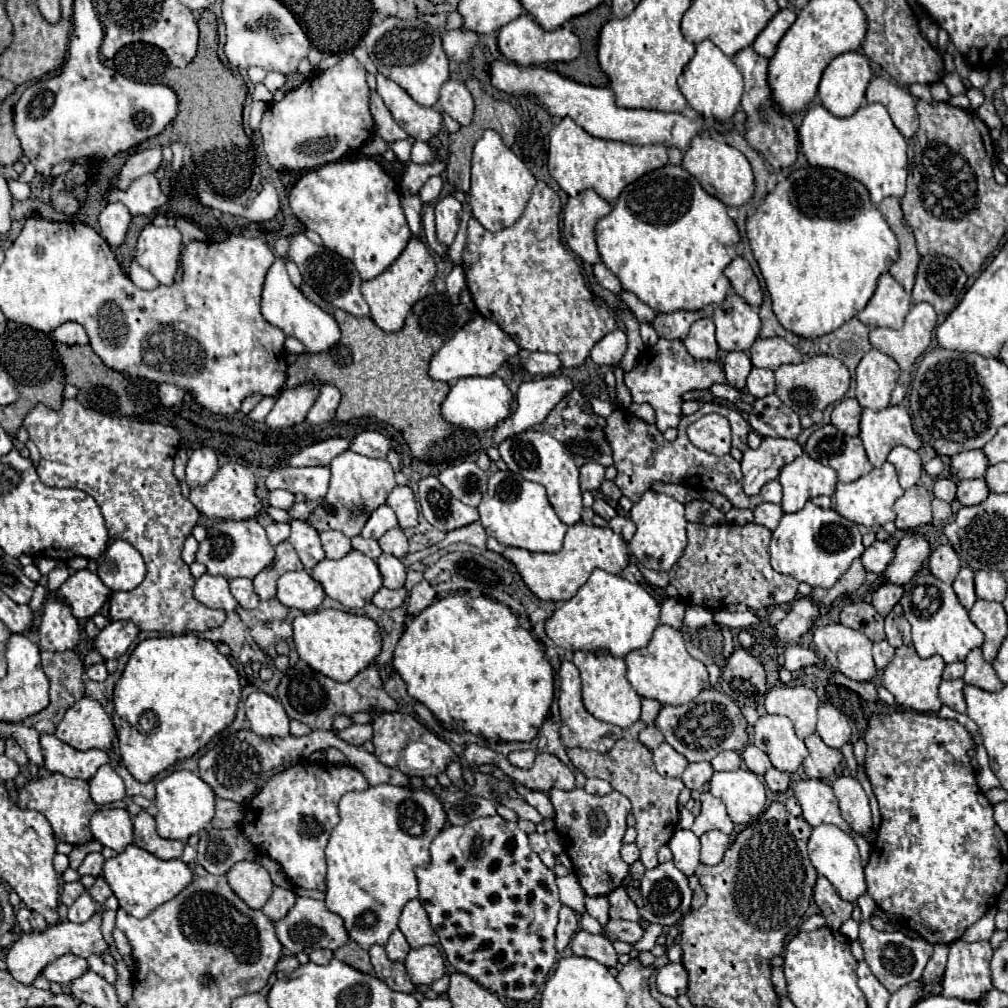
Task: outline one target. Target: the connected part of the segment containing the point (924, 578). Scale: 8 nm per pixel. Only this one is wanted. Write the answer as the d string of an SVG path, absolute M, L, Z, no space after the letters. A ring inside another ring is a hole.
M918 574L916 578L912 578L906 584L900 604L904 606L904 616L912 626L912 646L916 648L920 658L930 658L930 656L938 654L944 658L946 664L960 662L966 658L966 654L972 648L980 648L984 642L984 634L968 618L968 610L958 602L954 588L950 584L936 580L932 574ZM918 586L926 588L924 596L930 600L930 604L924 608L914 604L914 590Z

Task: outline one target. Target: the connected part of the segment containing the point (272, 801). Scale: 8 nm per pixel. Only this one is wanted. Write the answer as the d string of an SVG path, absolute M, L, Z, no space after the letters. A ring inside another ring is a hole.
M300 762L296 766L290 766L288 770L272 776L266 786L252 798L252 802L246 806L246 818L242 820L242 830L250 838L254 846L258 846L262 852L266 852L270 858L274 858L286 876L292 880L292 884L308 890L326 890L326 858L324 848L328 844L332 828L340 822L338 818L338 800L342 794L368 788L368 780L364 774L352 766L332 766L332 770L322 763L308 763L306 766Z

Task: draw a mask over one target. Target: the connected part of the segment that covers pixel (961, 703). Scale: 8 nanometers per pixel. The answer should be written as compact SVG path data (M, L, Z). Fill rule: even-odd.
M962 680L942 682L940 688L938 688L938 696L940 696L940 700L942 700L946 706L950 706L952 710L966 712L966 700L964 700L962 688L964 688L964 682L962 682Z

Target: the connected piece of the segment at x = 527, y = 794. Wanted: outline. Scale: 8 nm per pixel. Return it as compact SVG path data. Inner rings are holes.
M516 784L516 790L518 790L518 792L522 794L522 798L524 798L530 806L534 806L544 818L552 818L552 816L554 816L554 806L552 806L552 802L548 800L546 794L536 792L536 790L530 790L530 788L522 786L522 784Z

